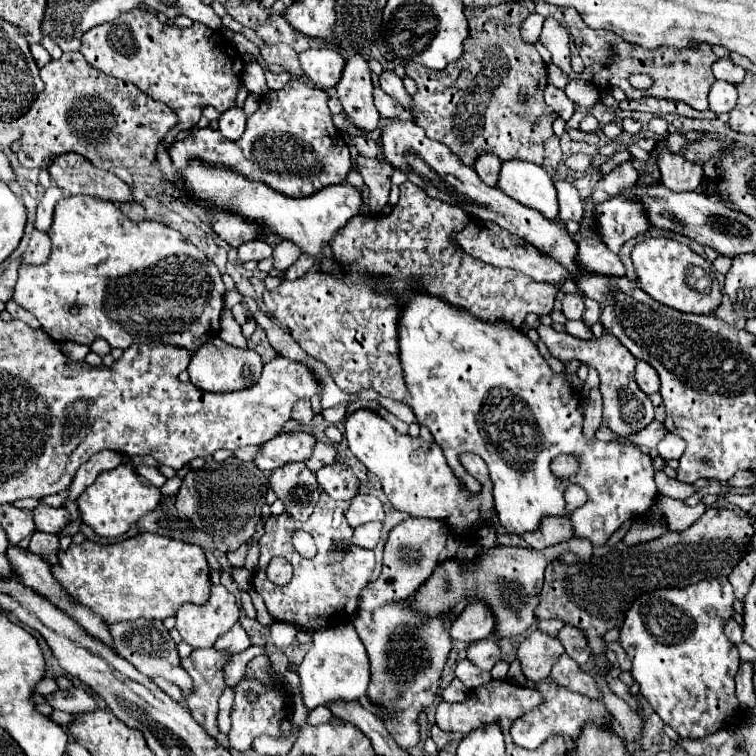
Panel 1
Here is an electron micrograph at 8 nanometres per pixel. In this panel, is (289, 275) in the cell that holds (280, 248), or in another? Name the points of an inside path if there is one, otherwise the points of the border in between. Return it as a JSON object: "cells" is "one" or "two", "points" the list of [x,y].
{"cells":"two","points":[[285,271],[294,263],[296,263],[296,261],[303,254]]}

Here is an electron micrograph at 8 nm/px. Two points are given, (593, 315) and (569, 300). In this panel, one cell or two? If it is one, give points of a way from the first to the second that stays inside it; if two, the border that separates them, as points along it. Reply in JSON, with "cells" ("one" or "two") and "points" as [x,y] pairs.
{"cells":"two","points":[[581,296],[585,305],[585,311],[582,320]]}

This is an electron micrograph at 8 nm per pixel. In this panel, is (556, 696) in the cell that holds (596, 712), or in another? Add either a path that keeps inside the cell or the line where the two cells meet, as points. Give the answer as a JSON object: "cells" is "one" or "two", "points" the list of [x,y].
{"cells":"one","points":[[576,702]]}

